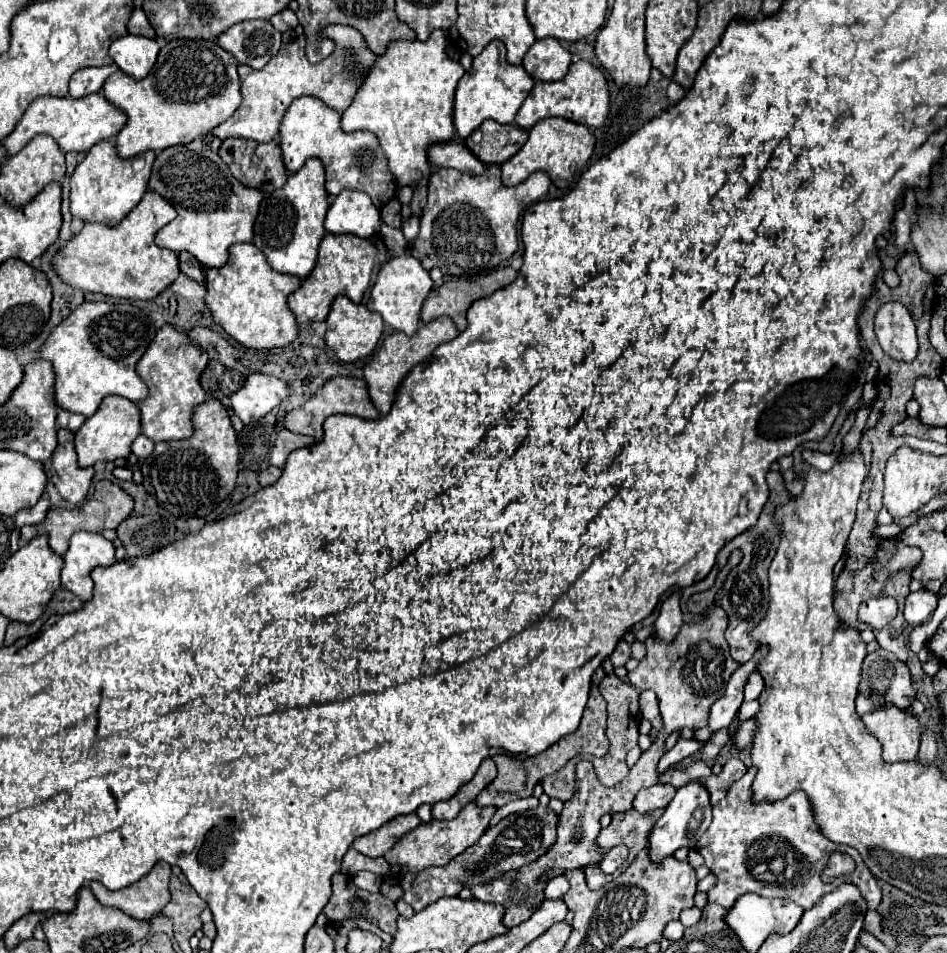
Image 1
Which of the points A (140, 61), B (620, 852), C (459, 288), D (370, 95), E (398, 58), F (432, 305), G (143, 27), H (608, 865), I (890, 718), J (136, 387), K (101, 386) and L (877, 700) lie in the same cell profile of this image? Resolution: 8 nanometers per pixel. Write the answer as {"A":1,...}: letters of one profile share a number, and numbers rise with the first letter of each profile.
{"A":1,"B":2,"C":3,"D":4,"E":4,"F":3,"G":5,"H":2,"I":6,"J":7,"K":7,"L":8}

